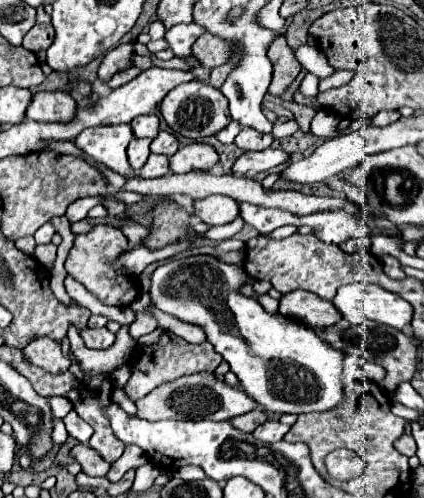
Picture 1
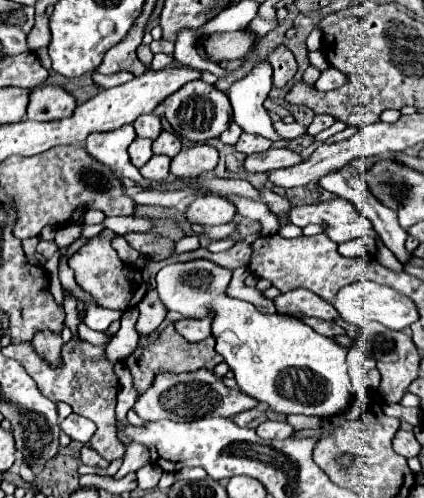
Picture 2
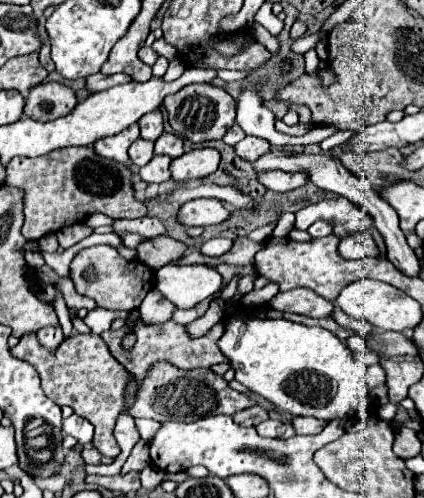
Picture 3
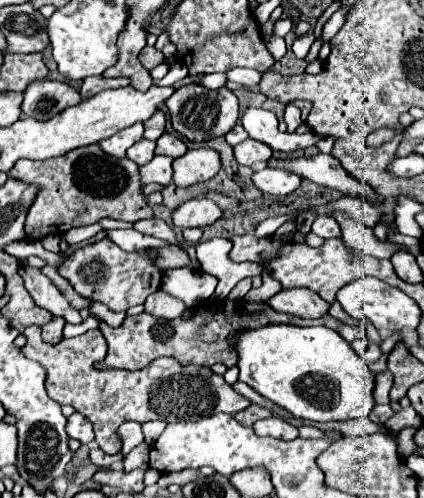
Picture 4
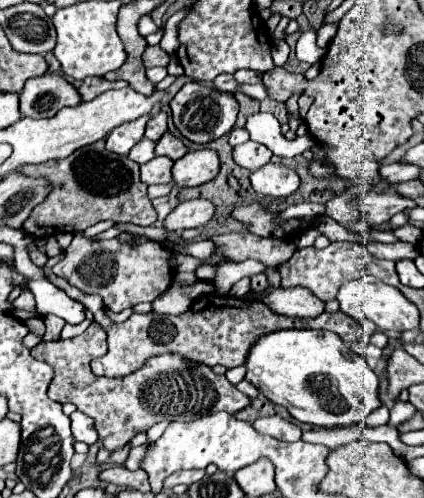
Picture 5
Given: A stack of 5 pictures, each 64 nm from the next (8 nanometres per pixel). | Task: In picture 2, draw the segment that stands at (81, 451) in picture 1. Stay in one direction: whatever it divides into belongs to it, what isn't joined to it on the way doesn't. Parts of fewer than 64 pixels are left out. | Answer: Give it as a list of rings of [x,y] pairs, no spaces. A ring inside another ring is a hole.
[[[84,446],[82,452],[80,452],[80,460],[82,464],[88,464],[88,466],[109,466],[108,460],[104,460],[96,450],[92,450],[90,446]]]

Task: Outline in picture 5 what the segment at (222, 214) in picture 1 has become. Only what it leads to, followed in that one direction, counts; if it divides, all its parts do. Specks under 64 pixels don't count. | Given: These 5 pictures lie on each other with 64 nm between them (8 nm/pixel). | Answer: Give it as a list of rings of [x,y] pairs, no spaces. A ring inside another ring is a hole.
[[[186,200],[178,204],[164,220],[164,228],[168,232],[182,232],[186,228],[202,228],[212,216],[216,208],[208,200]]]

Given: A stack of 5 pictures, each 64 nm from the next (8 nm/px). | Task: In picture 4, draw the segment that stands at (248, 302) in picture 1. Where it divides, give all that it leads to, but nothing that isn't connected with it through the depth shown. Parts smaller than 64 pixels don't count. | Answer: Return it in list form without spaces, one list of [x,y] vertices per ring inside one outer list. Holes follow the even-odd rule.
[[[176,268],[164,272],[162,290],[180,298],[188,308],[212,296],[216,278],[206,272],[194,272],[192,268]],[[270,324],[268,328],[240,332],[236,336],[238,350],[238,368],[240,380],[252,386],[258,394],[270,402],[286,408],[292,416],[310,422],[334,422],[334,420],[354,420],[366,418],[374,408],[374,374],[368,364],[358,356],[352,346],[340,338],[338,332],[332,332],[324,326],[300,328],[290,324]]]

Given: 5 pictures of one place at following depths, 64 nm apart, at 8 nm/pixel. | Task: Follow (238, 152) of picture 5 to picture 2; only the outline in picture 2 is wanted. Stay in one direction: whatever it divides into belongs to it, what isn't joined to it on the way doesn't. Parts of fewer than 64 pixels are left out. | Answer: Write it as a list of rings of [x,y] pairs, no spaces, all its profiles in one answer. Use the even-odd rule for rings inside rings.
[[[242,134],[238,144],[234,146],[238,152],[250,156],[250,154],[256,154],[256,152],[266,152],[268,148],[272,146],[270,140],[264,140],[262,136],[252,136],[252,134]]]

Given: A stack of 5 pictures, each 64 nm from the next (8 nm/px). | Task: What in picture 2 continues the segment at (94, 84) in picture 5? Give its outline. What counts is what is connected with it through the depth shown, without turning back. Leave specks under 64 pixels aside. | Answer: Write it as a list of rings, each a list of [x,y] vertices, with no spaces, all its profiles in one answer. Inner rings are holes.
[[[94,72],[92,74],[92,82],[100,88],[114,88],[114,86],[120,86],[120,84],[126,84],[130,82],[134,76],[130,72],[118,72],[118,74],[110,74],[110,76],[104,76],[100,72]]]

